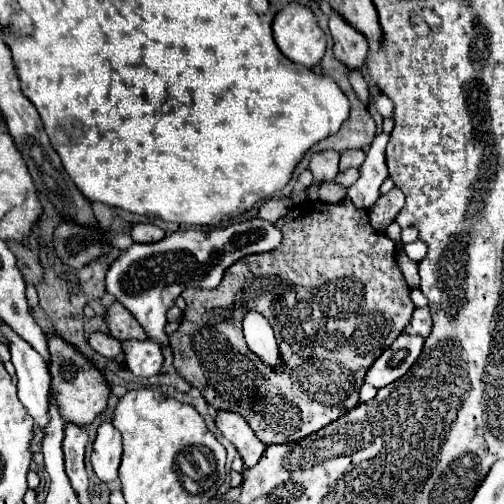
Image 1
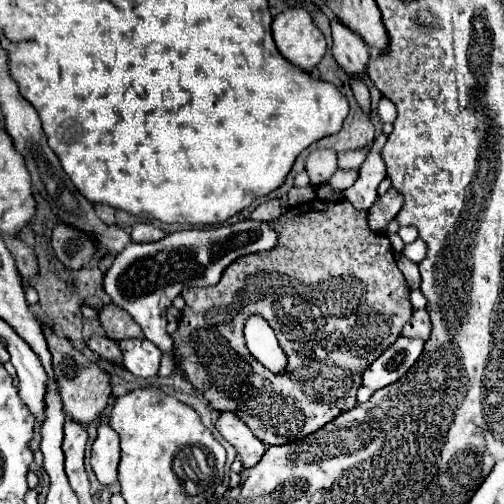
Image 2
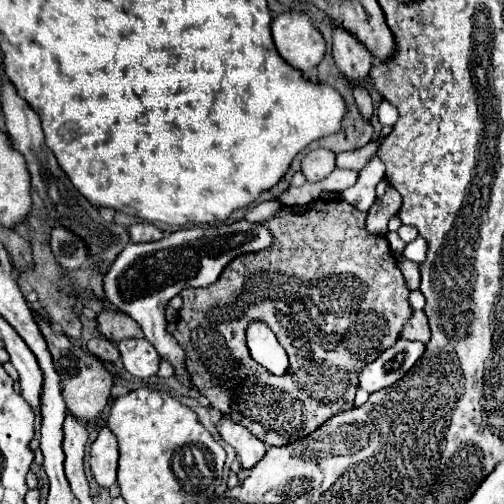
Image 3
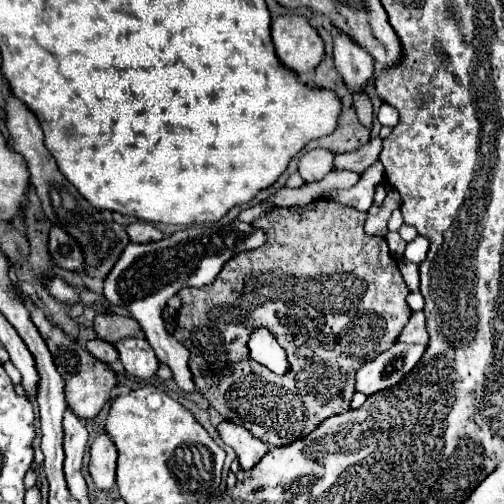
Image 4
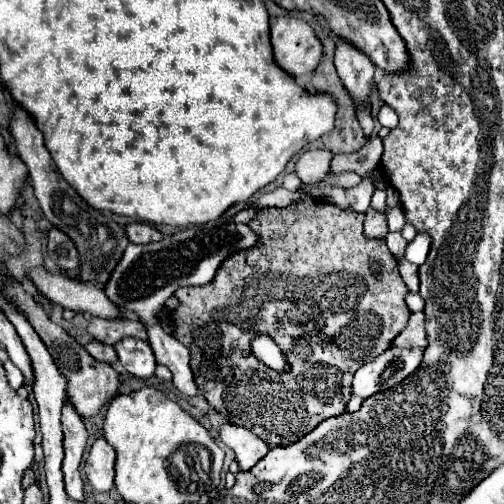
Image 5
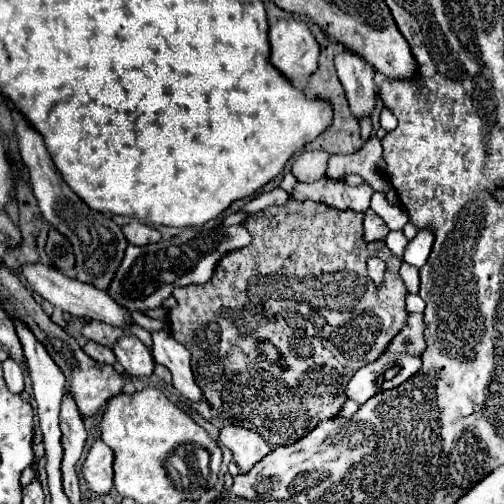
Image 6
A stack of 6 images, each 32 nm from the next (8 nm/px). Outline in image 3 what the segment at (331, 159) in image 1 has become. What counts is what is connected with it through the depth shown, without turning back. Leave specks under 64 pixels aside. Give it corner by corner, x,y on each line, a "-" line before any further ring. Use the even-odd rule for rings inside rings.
324,148
310,150
302,158
302,174
306,176
308,182
324,180
334,168
336,168
336,154

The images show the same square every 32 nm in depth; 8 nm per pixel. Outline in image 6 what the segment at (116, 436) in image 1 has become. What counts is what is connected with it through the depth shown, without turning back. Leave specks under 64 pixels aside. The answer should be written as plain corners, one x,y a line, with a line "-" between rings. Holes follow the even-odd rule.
96,440
84,460
82,476
84,476
86,484
90,486
90,490
100,496
110,494
110,490
112,490
112,478
114,478
112,458
114,458
112,450
108,446
104,446
102,440

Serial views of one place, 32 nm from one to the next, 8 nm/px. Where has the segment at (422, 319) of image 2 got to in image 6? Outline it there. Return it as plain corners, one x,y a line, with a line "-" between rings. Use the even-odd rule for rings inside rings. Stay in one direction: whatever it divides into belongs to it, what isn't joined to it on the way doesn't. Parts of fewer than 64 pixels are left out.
410,314
404,328
392,338
386,352
404,352
404,354
422,354
426,348
424,342
424,316

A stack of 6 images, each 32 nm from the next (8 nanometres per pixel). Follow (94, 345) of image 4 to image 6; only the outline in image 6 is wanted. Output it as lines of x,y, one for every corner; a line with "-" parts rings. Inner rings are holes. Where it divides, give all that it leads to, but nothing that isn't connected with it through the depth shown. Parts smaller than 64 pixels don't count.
86,342
84,348
82,348
92,360
96,362
104,362
104,364
114,365
116,362
116,356
110,352
110,348
104,348
104,346
96,346
92,342

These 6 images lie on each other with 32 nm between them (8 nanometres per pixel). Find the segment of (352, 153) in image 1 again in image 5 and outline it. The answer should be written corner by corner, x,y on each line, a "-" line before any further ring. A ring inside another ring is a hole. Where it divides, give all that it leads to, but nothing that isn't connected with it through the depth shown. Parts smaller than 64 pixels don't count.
372,136
360,150
354,154
336,154
330,162
330,174
356,172
362,178
368,178
380,166
380,154
383,152
382,140

